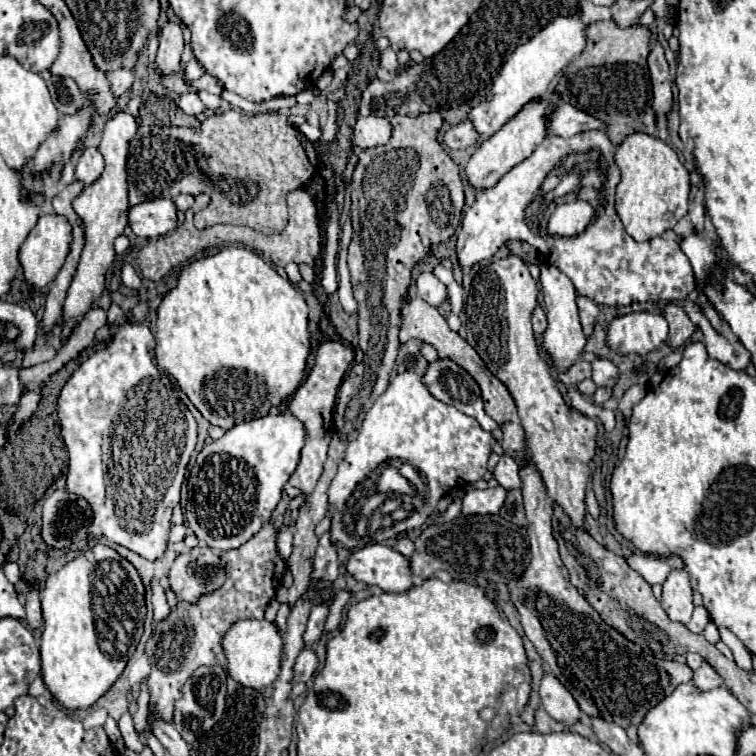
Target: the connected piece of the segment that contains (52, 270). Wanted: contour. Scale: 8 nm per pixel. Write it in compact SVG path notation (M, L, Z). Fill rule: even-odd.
M44 214L38 224L30 230L28 238L22 242L22 248L18 250L18 260L20 266L24 270L24 280L28 286L32 288L46 288L58 274L58 270L64 264L64 258L68 254L68 246L70 246L70 224L56 214Z

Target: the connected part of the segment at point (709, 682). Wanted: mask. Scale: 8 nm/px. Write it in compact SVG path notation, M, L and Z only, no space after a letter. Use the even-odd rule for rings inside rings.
M704 662L704 664L694 672L692 684L694 684L698 690L706 692L706 690L710 690L710 688L722 686L722 678L718 676L718 672L716 672L708 662Z

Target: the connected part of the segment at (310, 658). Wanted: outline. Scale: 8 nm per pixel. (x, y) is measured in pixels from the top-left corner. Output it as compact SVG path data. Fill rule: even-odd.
M302 650L294 664L294 684L308 682L312 678L312 674L316 672L316 666L318 666L318 658L316 658L314 650Z

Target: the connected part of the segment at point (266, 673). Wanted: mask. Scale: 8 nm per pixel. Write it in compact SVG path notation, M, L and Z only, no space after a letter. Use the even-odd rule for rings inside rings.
M256 618L234 622L228 628L226 636L222 638L222 650L228 660L226 664L228 676L236 680L238 684L246 688L254 688L254 690L262 690L278 678L280 662L282 662L282 648L284 648L284 642L276 626L272 622L256 620Z

